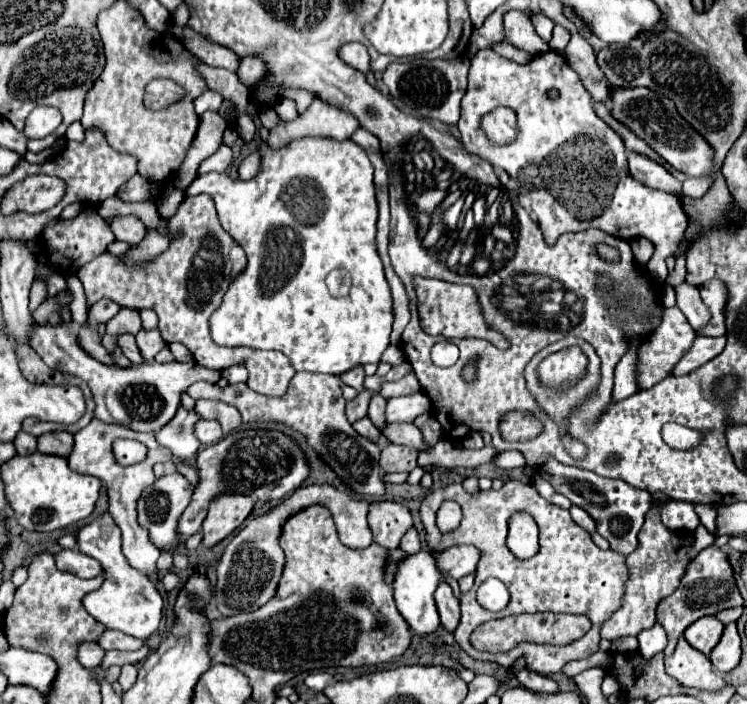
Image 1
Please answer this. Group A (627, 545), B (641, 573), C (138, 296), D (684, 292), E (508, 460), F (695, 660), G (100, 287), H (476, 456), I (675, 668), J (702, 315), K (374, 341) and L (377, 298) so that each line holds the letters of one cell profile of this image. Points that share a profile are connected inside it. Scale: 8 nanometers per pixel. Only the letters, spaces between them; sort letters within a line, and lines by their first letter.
A
B
C G
D J
E
F I
H
K L

